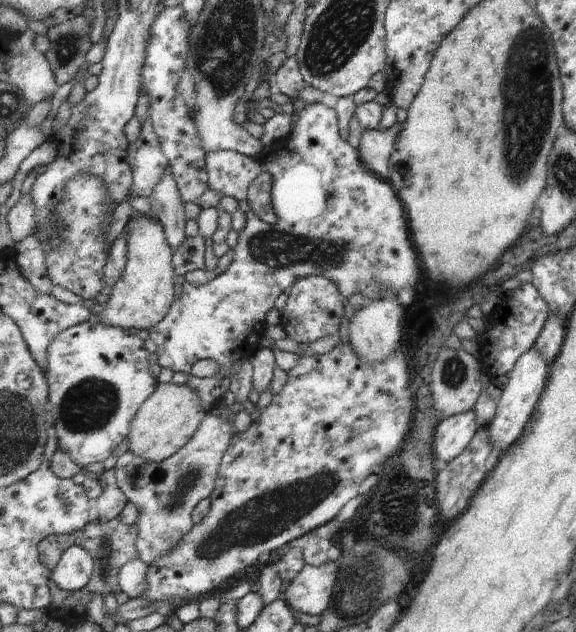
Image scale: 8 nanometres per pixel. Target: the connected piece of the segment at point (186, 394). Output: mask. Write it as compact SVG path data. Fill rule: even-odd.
M186 383L158 384L155 393L135 416L128 436L129 451L143 457L144 463L165 461L189 443L189 440L199 431L199 425L203 423L207 414L207 411L203 411L203 399L199 397L199 393L195 393L195 389L191 389Z

